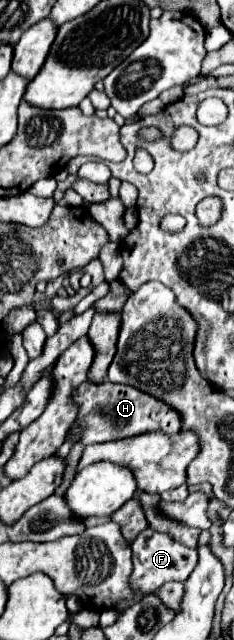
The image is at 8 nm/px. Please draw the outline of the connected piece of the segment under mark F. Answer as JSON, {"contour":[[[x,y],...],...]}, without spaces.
{"contour":[[[152,528],[140,532],[130,544],[130,548],[132,548],[132,562],[134,562],[134,570],[130,574],[130,588],[134,594],[152,594],[166,582],[184,582],[194,570],[194,566],[198,564],[196,548],[188,548],[178,540],[174,540],[170,534],[156,532]]]}

